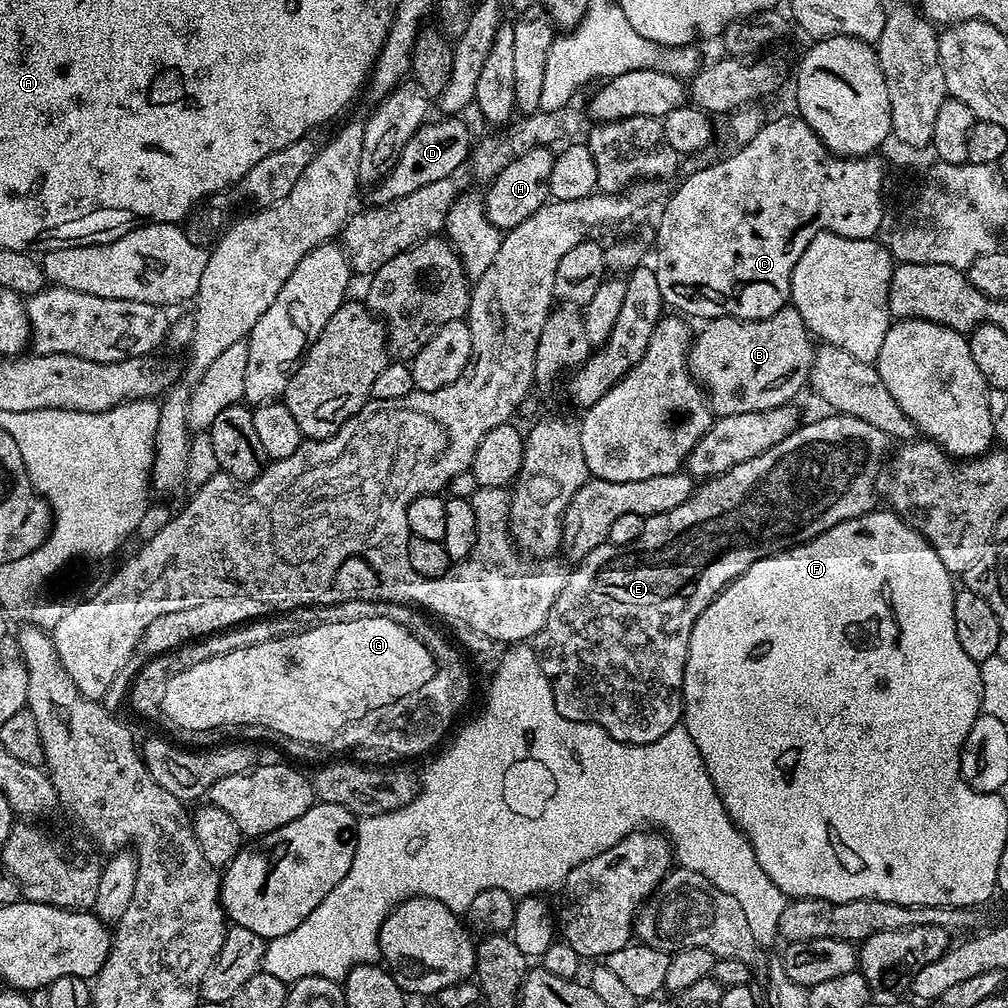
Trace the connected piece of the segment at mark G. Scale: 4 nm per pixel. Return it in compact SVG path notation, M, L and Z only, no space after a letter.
M360 616L357 620L336 620L333 624L317 624L316 622L292 636L282 636L277 640L264 642L262 645L233 650L225 656L209 658L180 674L175 674L170 678L170 682L166 683L161 710L164 720L173 720L178 727L185 728L188 732L208 732L211 728L221 730L228 724L262 723L266 727L278 730L288 742L297 740L300 744L315 746L320 740L328 740L328 736L332 736L332 732L336 732L336 728L345 724L347 719L369 713L370 710L377 709L379 705L385 704L390 699L412 691L412 688L416 688L416 684L428 680L428 672L432 672L432 660L428 660L428 652L424 652L424 648L420 648L420 644L416 644L416 640L412 640L408 632L404 632L404 622L399 619L391 620L388 616Z

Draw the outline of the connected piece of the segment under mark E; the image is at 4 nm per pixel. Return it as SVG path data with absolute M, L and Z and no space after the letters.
M827 414L821 420L816 420L813 424L801 423L796 431L792 432L778 446L758 454L758 458L750 458L750 462L736 464L728 472L723 472L721 476L713 476L705 479L704 484L693 491L682 506L674 506L666 514L654 514L645 519L642 526L642 534L638 541L637 552L629 551L627 554L616 554L620 556L608 556L610 551L607 543L598 545L590 554L586 554L584 559L579 561L569 571L566 586L562 586L562 594L554 598L554 606L550 606L550 614L542 626L542 630L534 637L534 647L536 649L536 661L542 666L542 674L550 682L554 690L554 706L558 706L558 714L562 718L570 718L574 722L586 722L587 724L597 724L614 738L623 744L649 744L658 738L662 738L672 728L677 727L682 720L682 709L684 706L684 695L682 694L682 682L684 681L684 667L688 657L688 647L690 646L690 634L694 630L694 622L718 598L722 590L730 582L734 582L754 562L758 562L767 556L773 556L779 552L785 552L788 548L797 548L808 540L821 536L826 530L830 530L835 524L846 522L850 518L865 516L873 511L876 496L872 493L872 487L876 484L876 475L880 472L880 467L885 467L890 456L890 438L882 430L870 426L870 422L862 422L862 418L853 416L841 416L839 414Z

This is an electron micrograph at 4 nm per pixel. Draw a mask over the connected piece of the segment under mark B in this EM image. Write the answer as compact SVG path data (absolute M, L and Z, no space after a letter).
M794 307L778 310L770 318L739 320L733 316L718 316L707 321L700 333L695 333L688 349L688 370L704 389L709 405L717 417L730 414L750 414L792 404L795 396L808 384L812 359L816 357L813 337L802 322L802 314Z

